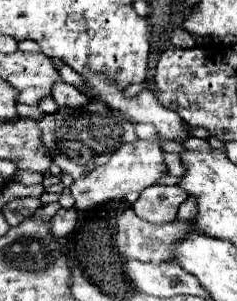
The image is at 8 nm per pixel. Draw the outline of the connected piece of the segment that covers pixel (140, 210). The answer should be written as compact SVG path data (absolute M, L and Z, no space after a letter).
M153 185L145 189L133 203L133 211L151 223L171 223L177 217L179 205L187 199L185 191L177 185L161 187L163 185Z

